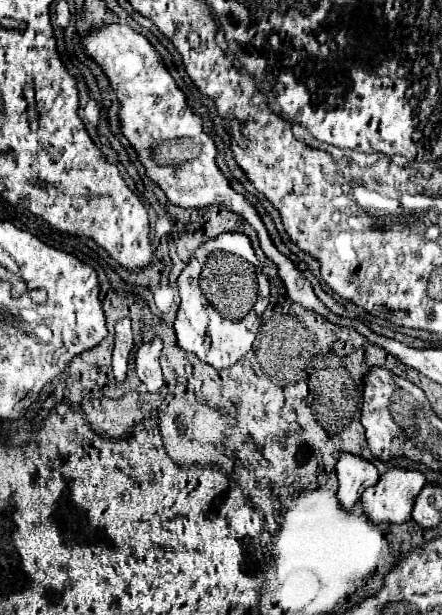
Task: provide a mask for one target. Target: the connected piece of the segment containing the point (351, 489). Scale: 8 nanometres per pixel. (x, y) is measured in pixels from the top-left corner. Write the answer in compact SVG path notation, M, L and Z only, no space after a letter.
M342 454L336 464L338 474L338 500L346 510L352 510L360 502L360 496L366 488L374 486L378 482L378 470L368 460L354 456L354 454Z

